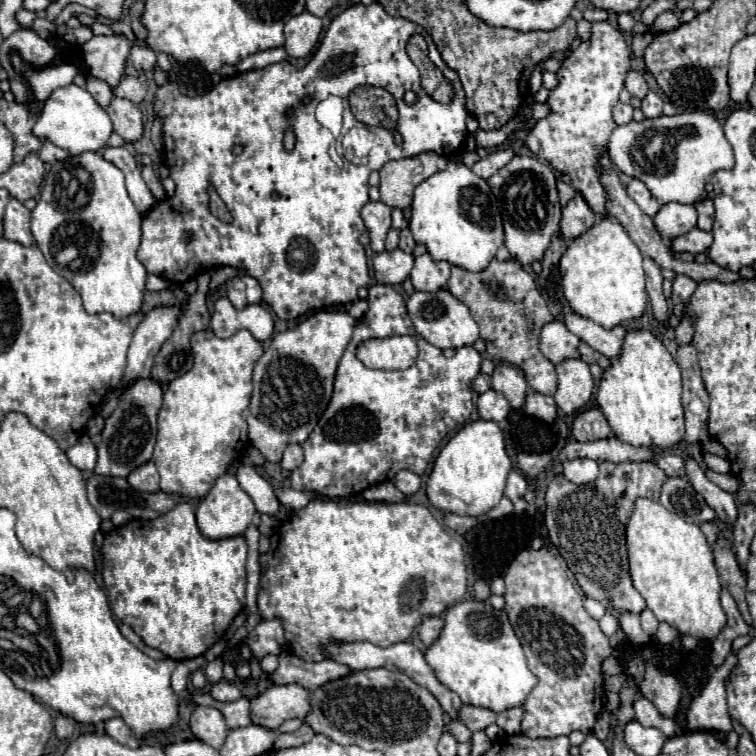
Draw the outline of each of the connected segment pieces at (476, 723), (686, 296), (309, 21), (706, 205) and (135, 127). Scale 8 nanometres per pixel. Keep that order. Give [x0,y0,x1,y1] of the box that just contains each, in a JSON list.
[[460,706,496,732],[672,274,698,304],[284,12,322,58],[696,198,714,232],[106,98,142,142]]

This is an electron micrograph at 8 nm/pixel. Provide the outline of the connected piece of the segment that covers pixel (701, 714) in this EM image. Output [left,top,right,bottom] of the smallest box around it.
[688,652,736,734]

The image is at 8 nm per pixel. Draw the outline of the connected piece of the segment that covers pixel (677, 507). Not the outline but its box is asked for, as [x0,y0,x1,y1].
[660,476,718,524]

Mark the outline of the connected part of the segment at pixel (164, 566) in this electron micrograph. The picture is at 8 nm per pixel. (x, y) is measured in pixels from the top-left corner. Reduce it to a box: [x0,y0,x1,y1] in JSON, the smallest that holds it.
[102,502,248,660]

